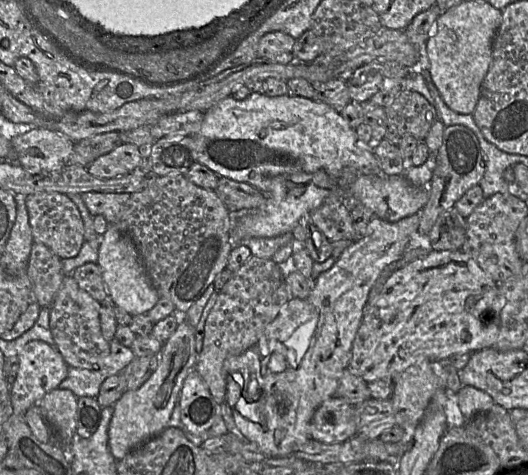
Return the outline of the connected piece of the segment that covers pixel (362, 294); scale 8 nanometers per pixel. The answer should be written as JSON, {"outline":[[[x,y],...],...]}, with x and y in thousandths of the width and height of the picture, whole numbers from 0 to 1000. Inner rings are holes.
{"outline":[[[795,448],[752,467],[706,457],[695,476],[693,493],[667,507],[633,558],[604,579],[591,598],[591,613],[581,627],[549,625],[523,669],[502,691],[485,726],[428,758],[426,840],[456,920],[485,933],[492,947],[511,962],[545,960],[559,943],[589,924],[587,891],[597,865],[612,846],[634,836],[642,800],[652,779],[659,777],[669,718],[682,688],[703,606],[737,556],[763,541],[775,509],[792,505],[794,472]],[[513,745],[536,752],[542,775],[534,783],[509,779]]]}

